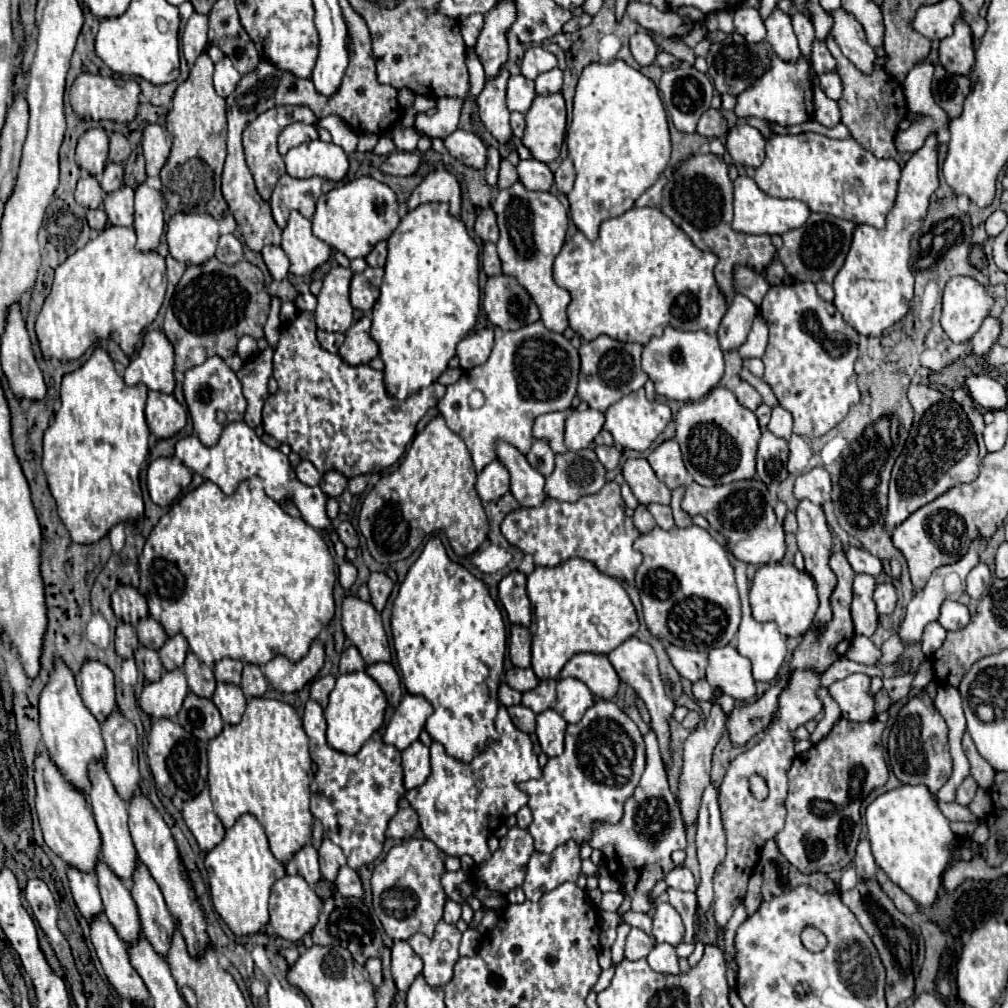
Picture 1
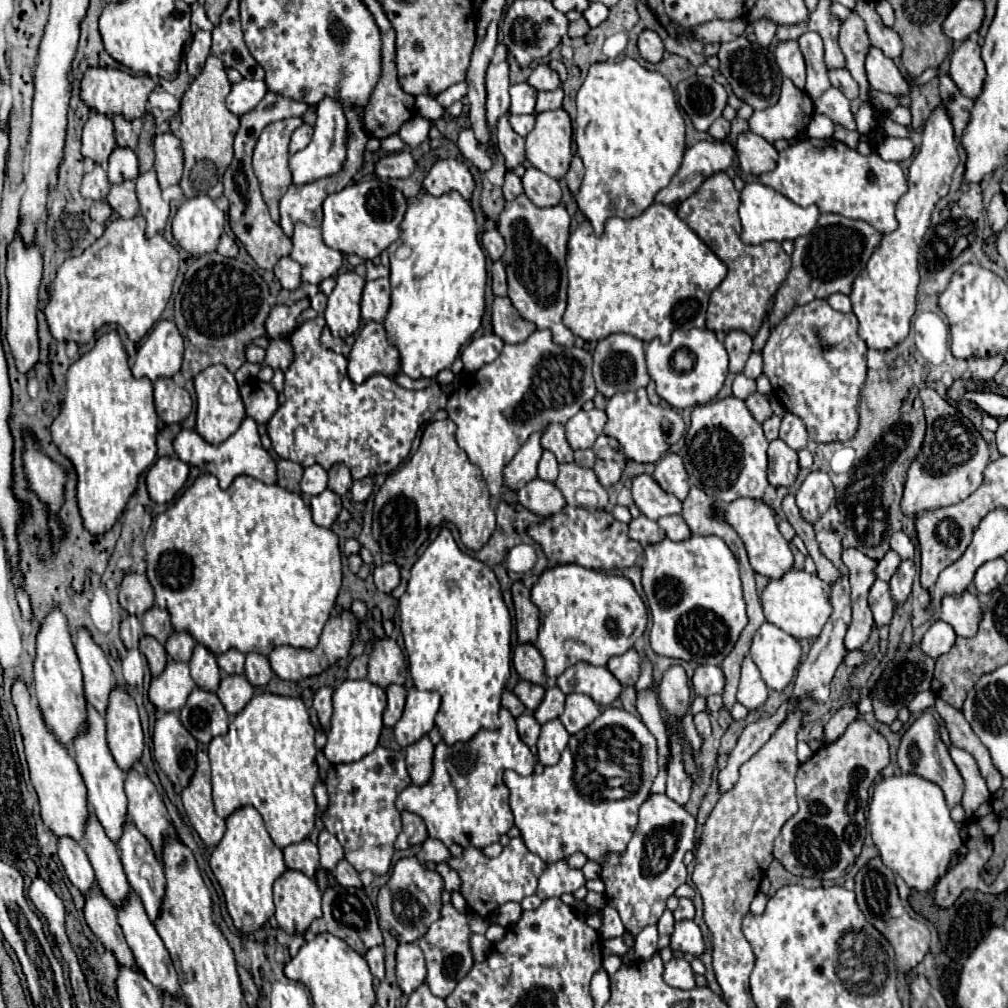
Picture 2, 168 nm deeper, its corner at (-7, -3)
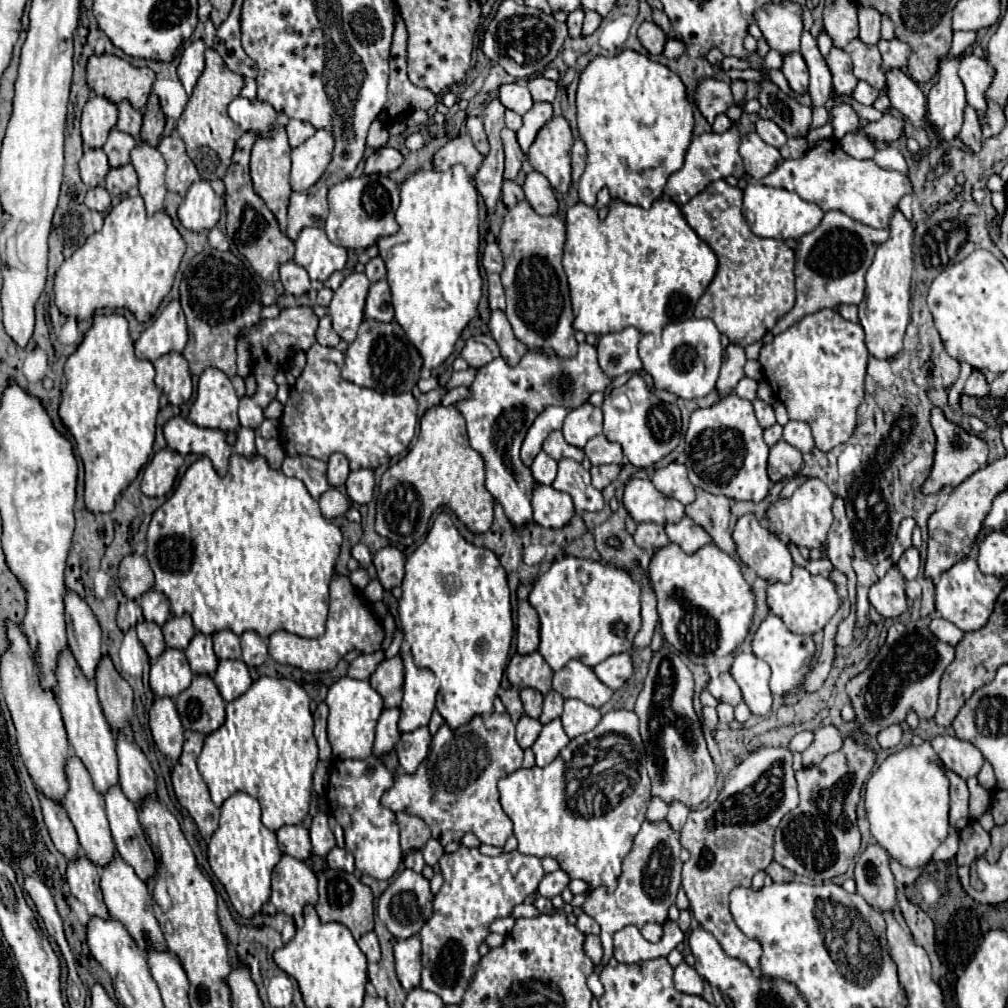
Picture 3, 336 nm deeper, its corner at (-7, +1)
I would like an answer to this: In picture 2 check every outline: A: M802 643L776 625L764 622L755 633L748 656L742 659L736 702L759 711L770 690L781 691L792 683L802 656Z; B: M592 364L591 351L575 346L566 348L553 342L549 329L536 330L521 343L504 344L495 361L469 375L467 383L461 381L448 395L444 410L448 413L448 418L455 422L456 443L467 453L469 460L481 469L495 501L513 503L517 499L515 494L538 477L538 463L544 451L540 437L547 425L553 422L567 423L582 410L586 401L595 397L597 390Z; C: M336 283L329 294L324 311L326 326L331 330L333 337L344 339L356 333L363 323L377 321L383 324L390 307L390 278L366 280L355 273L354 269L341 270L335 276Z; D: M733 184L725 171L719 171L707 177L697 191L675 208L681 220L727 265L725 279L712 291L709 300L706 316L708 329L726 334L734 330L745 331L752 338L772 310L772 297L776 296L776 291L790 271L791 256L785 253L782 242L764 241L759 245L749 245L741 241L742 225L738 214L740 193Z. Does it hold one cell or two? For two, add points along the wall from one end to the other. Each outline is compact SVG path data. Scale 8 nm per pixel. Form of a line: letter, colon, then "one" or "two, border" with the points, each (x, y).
A: two, border (748, 656), (754, 662), (760, 677), (769, 690)
B: two, border (541, 432), (533, 432), (501, 469), (501, 481), (514, 494)
C: two, border (366, 280), (359, 301), (359, 313), (363, 322)
D: one

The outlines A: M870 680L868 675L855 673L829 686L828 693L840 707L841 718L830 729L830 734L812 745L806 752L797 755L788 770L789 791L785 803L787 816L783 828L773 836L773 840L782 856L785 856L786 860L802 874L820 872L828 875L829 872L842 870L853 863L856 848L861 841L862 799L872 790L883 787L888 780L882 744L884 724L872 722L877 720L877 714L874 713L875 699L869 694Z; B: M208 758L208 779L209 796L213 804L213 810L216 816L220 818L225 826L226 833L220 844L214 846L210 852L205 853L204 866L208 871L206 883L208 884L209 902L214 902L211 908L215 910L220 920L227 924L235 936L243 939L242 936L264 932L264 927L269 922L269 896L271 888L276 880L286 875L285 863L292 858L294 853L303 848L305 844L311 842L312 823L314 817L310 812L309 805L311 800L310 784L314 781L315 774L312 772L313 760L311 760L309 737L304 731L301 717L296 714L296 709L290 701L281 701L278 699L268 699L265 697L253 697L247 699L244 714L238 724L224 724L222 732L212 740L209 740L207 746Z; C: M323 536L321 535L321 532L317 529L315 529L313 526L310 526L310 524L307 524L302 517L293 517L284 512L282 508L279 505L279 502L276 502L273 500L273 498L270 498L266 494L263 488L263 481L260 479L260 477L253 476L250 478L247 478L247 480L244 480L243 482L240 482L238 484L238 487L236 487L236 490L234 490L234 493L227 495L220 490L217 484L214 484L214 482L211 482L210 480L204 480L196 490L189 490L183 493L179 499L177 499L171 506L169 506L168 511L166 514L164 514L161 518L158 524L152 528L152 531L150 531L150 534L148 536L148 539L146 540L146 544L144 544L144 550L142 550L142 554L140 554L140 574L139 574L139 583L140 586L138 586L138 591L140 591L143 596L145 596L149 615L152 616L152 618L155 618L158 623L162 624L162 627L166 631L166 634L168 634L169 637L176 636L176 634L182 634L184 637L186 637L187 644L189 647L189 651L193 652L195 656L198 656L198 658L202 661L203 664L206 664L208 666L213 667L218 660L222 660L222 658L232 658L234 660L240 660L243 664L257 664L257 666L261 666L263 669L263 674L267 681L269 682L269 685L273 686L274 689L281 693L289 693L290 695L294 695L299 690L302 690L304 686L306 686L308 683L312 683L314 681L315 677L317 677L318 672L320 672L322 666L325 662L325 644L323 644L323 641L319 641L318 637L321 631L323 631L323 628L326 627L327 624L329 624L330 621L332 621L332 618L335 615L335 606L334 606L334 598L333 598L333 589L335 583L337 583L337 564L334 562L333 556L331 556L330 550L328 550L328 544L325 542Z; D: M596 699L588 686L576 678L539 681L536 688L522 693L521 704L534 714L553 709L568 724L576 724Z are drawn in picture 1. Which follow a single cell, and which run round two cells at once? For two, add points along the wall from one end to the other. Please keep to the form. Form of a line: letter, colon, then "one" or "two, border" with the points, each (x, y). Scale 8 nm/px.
A: two, border (841, 717), (852, 721), (871, 722)
B: two, border (226, 829), (243, 813), (251, 813), (262, 826), (269, 849), (284, 864)
C: two, border (317, 638), (296, 661), (279, 654), (274, 655), (262, 667)
D: two, border (557, 679), (556, 702), (553, 708)

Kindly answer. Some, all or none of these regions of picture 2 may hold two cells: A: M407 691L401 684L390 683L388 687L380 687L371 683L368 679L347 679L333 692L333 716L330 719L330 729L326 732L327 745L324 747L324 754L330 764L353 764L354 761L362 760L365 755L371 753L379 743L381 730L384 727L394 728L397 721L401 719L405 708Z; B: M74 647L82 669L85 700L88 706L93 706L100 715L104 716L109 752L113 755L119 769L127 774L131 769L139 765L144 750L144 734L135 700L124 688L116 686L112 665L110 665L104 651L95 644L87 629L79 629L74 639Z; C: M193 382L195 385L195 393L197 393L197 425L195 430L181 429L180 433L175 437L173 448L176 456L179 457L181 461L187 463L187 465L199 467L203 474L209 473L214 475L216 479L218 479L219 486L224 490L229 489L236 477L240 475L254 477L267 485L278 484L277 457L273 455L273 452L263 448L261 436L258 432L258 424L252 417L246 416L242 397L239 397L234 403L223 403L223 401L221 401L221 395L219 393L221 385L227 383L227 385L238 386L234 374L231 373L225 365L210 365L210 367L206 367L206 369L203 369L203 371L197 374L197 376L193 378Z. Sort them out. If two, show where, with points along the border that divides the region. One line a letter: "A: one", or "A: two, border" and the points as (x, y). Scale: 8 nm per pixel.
A: two, border (386, 688), (387, 704), (382, 715), (384, 726)
B: two, border (116, 686), (108, 696), (108, 704), (104, 716)
C: two, border (245, 415), (236, 429), (218, 444), (208, 442), (196, 429)

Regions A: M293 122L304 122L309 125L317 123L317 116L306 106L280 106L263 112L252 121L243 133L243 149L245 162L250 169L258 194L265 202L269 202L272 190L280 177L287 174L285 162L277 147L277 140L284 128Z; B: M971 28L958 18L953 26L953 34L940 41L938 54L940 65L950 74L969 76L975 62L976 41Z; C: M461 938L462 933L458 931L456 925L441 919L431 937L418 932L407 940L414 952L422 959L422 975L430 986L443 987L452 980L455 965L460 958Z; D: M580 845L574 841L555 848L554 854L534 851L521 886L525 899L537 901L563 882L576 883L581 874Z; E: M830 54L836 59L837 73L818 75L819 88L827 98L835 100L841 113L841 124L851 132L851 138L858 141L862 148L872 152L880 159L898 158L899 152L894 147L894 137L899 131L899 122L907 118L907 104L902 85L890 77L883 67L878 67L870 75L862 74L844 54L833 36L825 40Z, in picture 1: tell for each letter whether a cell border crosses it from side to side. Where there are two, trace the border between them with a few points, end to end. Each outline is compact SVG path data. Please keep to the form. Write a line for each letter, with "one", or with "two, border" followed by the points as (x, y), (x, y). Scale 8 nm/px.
A: one
B: one
C: one
D: one
E: two, border (837, 73), (842, 86), (842, 94), (837, 102)

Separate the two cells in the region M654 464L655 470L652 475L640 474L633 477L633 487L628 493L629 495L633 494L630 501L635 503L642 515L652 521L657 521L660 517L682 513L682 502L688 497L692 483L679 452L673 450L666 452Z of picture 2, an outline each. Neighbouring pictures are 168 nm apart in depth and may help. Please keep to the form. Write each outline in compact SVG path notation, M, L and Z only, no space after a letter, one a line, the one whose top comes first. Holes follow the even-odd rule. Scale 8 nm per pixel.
M673 450L666 452L654 464L655 470L652 477L655 478L655 481L662 489L672 493L683 502L688 497L692 483L679 452Z
M640 474L632 479L633 487L628 492L633 494L631 502L635 503L642 515L652 521L660 517L682 513L682 501L659 486L652 475Z

